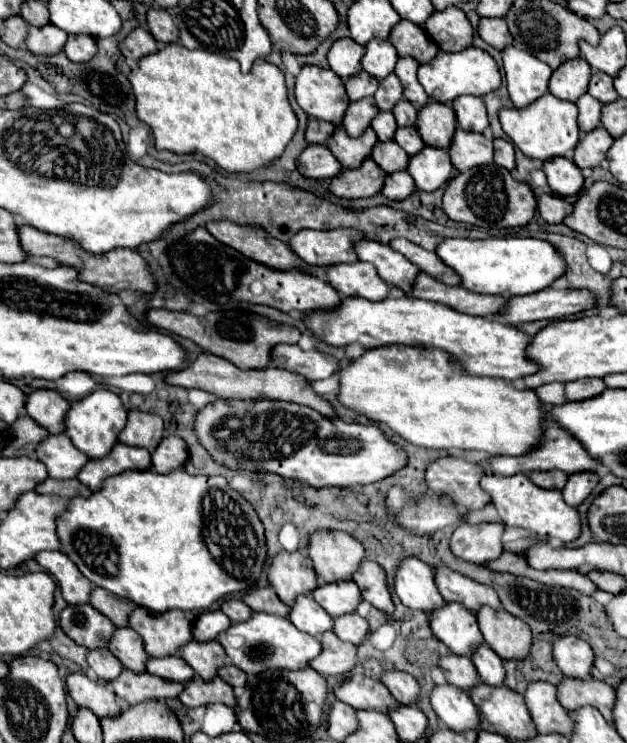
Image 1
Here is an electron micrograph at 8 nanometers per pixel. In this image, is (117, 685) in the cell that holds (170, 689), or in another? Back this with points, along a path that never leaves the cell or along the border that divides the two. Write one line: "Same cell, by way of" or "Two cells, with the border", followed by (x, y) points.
Same cell, by way of (122, 690)

